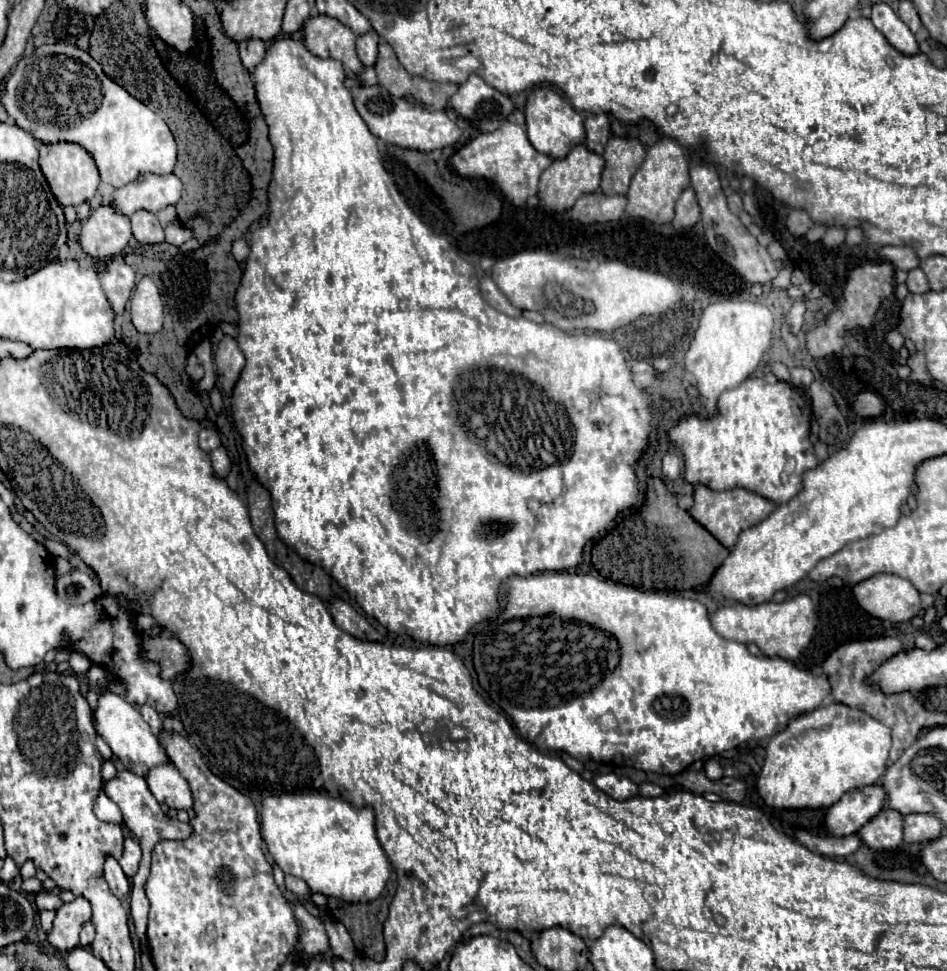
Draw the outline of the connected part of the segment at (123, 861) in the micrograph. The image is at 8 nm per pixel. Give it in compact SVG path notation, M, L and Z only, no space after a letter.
M124 837L124 853L118 859L118 863L120 863L120 867L122 867L122 871L128 879L132 879L136 875L140 859L142 859L142 851L140 851L138 841L134 841L130 837Z

